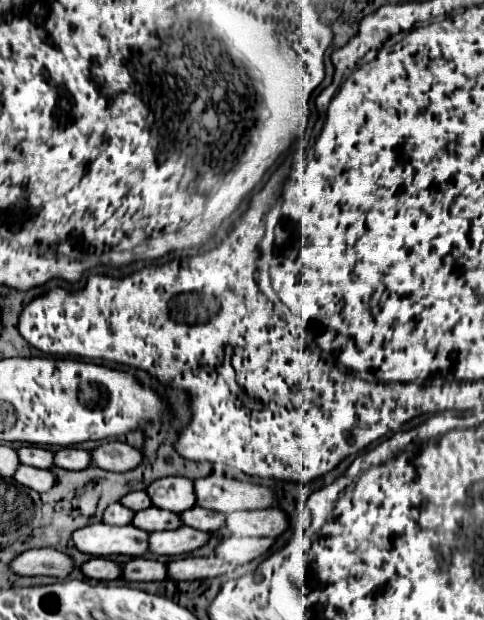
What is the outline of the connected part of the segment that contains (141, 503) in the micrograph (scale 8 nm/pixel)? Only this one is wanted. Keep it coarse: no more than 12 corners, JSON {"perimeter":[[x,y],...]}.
{"perimeter":[[132,492],[122,504],[134,512],[152,506],[146,492]]}

